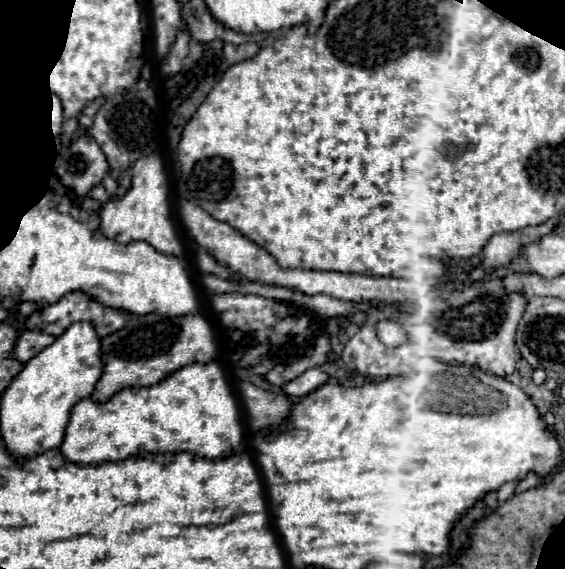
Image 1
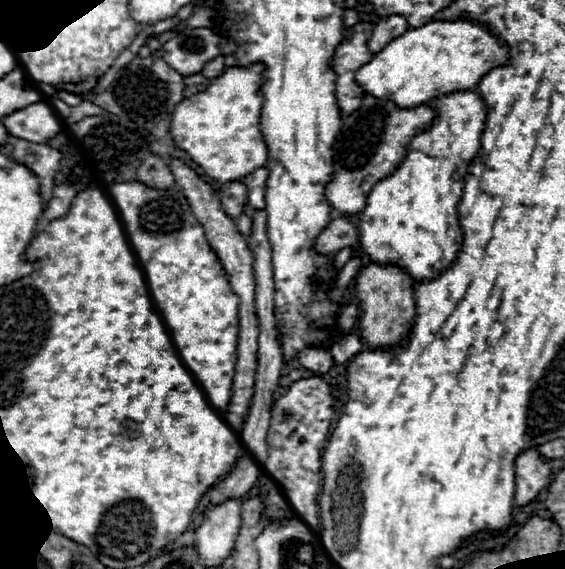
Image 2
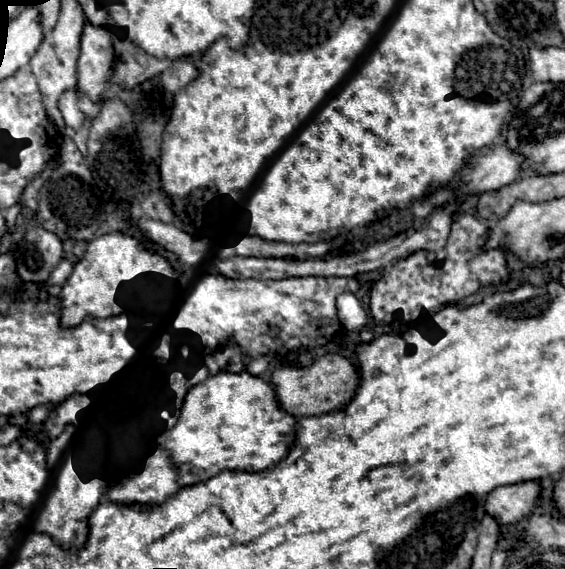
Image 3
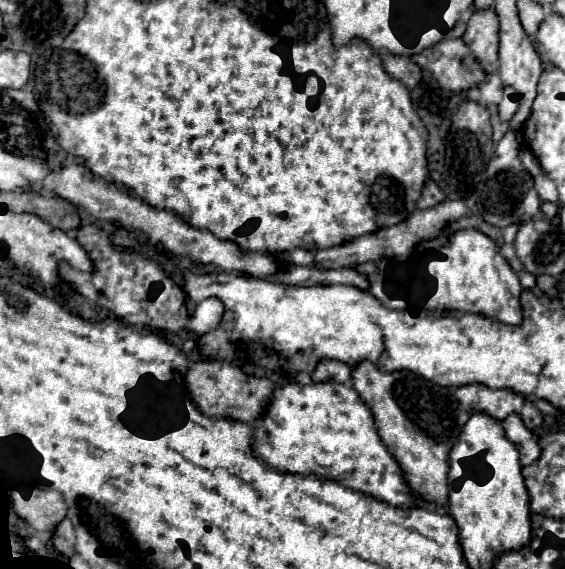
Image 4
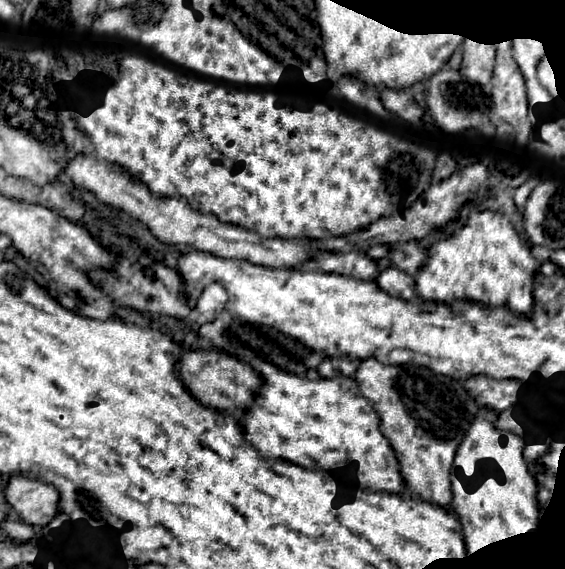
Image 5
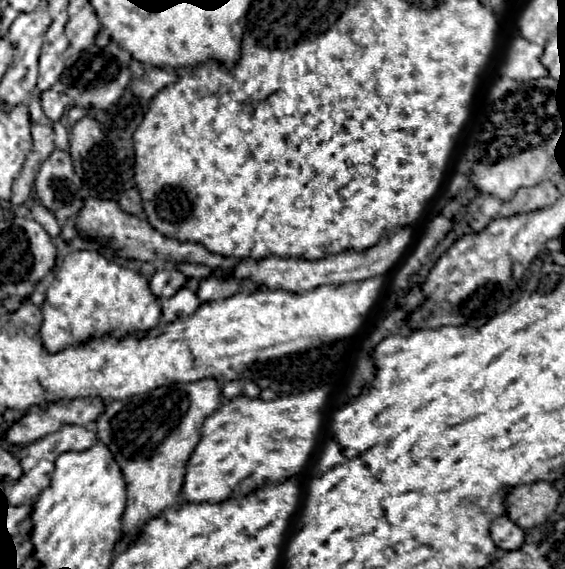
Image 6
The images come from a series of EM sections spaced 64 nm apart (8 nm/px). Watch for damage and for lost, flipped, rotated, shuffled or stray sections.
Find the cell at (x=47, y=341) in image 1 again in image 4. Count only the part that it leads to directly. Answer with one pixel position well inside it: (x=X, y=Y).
(x=515, y=432)

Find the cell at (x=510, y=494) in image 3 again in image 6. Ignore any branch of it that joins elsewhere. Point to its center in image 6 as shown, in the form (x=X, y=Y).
(x=530, y=506)

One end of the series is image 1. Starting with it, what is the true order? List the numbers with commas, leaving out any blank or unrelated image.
1, 2, 3, 4, 5, 6

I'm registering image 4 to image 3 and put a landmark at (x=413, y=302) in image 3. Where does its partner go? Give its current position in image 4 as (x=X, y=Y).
(x=144, y=307)

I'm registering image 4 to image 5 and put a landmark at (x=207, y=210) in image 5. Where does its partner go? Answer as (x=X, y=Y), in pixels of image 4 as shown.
(x=203, y=226)

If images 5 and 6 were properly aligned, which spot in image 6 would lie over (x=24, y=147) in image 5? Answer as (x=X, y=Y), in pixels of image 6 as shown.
(x=523, y=161)

